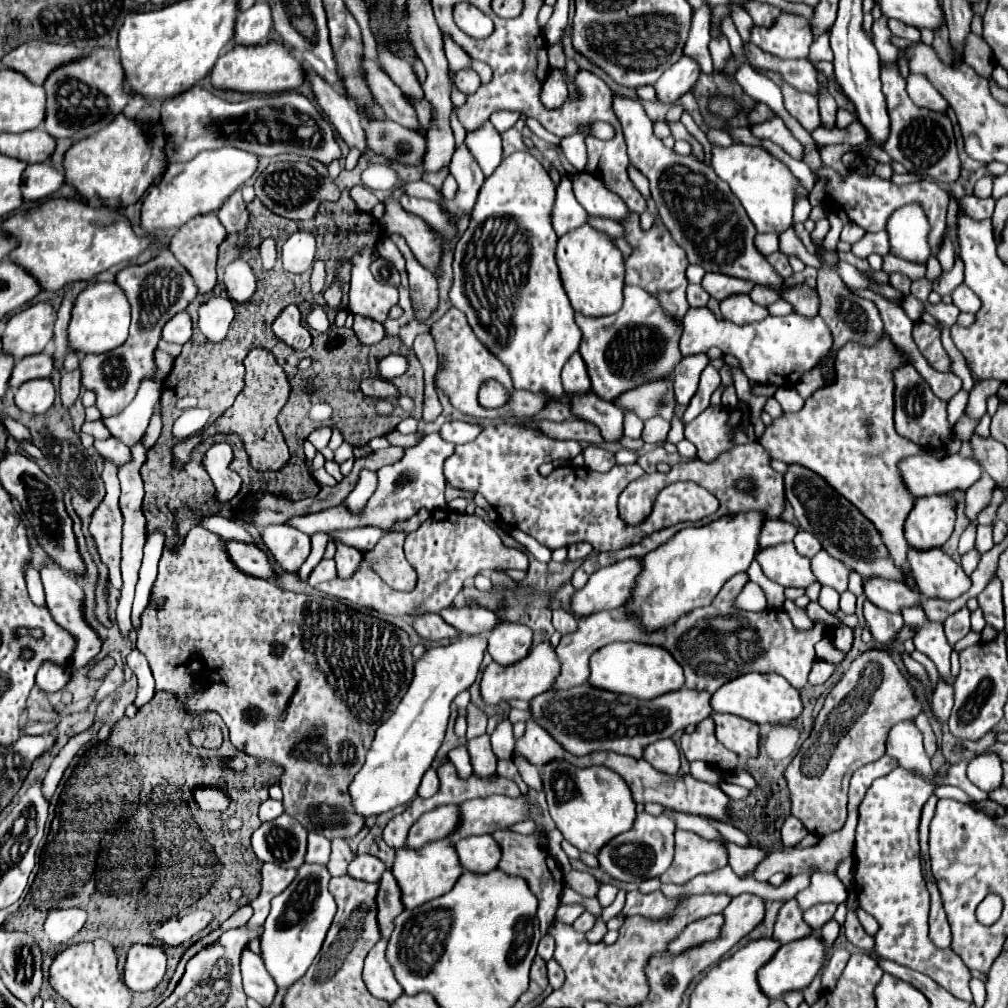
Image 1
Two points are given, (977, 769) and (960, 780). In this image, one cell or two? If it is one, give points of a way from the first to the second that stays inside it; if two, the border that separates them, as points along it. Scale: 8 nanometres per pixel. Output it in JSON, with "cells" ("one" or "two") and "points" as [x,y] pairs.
{"cells":"two","points":[[969,759],[967,764],[968,779],[976,787],[979,787],[982,791],[987,791],[989,794]]}

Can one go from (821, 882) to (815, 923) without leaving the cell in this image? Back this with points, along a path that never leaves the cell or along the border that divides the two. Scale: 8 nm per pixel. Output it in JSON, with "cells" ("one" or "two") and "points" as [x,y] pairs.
{"cells":"two","points":[[803,912],[807,911],[808,909],[811,909],[812,907],[814,907],[814,905],[819,905],[822,903],[838,904]]}

